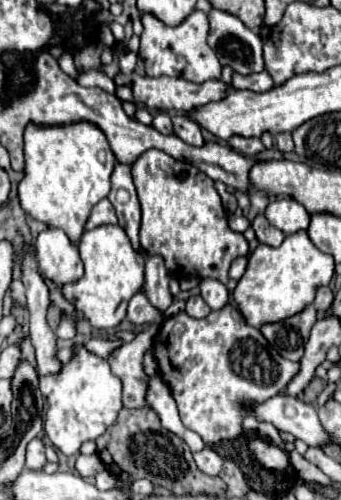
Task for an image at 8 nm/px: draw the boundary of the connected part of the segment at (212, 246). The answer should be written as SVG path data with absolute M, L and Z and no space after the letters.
M149 150L145 152L131 168L135 188L139 190L139 202L141 202L141 246L147 254L161 256L169 274L175 278L217 278L219 282L227 284L229 266L237 256L245 256L249 252L249 244L243 238L243 234L231 232L227 226L227 212L223 208L223 202L213 188L213 182L201 174L191 164L185 164L181 160L171 158L169 154L161 150Z

